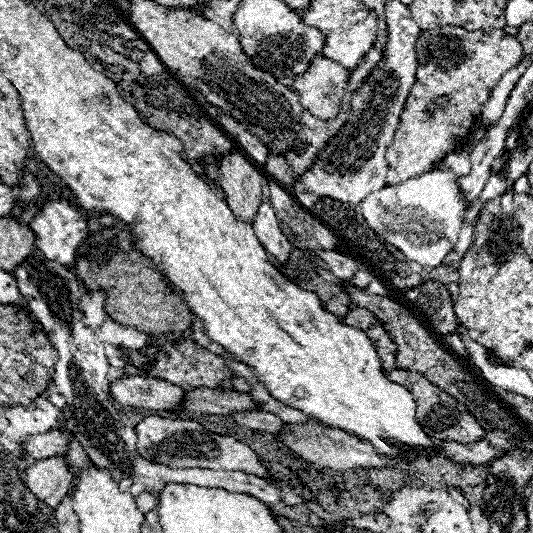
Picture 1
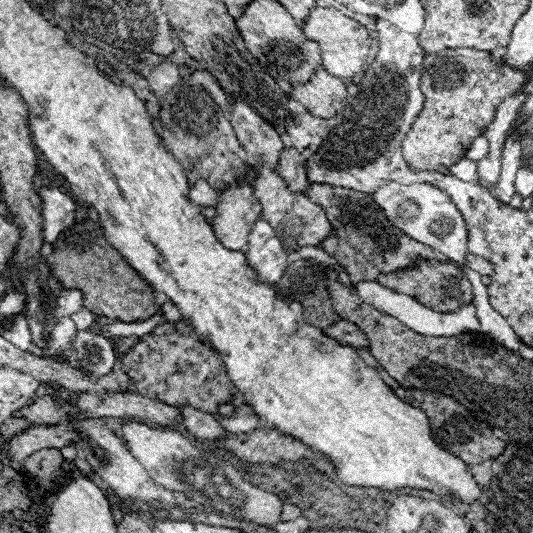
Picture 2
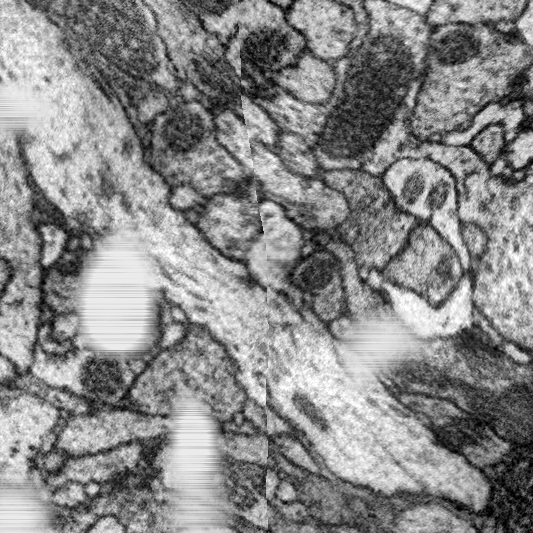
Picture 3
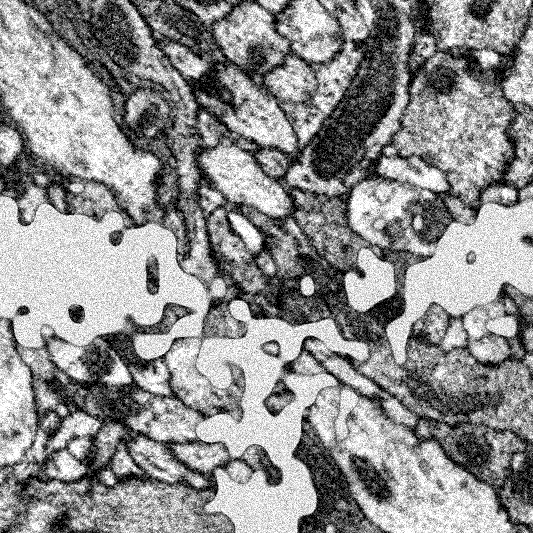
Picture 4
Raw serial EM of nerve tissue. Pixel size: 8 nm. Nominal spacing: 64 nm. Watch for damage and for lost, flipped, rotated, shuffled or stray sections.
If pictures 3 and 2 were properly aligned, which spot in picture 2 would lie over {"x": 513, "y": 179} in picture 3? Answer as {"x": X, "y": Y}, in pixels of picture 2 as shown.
{"x": 520, "y": 220}

